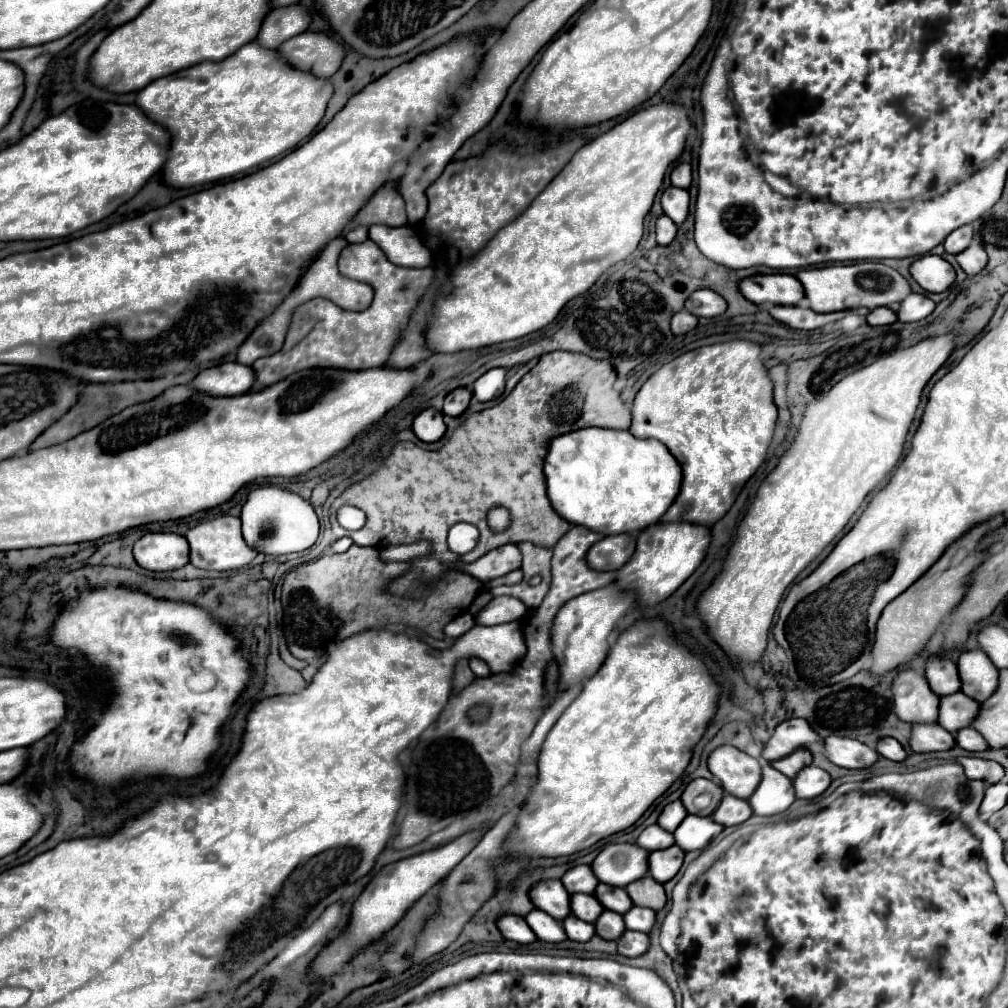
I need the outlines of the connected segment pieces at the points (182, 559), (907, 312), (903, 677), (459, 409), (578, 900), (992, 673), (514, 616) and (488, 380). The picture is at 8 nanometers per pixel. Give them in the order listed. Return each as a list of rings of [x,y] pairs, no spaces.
[[[173,532],[145,534],[133,546],[139,566],[153,572],[171,572],[189,562],[189,542]]]
[[[909,294],[897,312],[899,322],[917,322],[935,310],[935,302],[923,294]]]
[[[901,668],[891,684],[895,712],[905,722],[937,722],[939,696],[929,688],[925,676],[913,668]]]
[[[455,388],[447,394],[445,404],[443,404],[443,412],[447,416],[459,416],[467,410],[469,400],[471,400],[471,392],[467,388]]]
[[[573,894],[571,896],[571,912],[583,922],[593,924],[603,910],[605,908],[599,906],[599,900],[593,894]]]
[[[979,648],[961,652],[957,658],[957,670],[961,678],[961,692],[977,702],[989,698],[999,684],[997,668]]]
[[[495,596],[475,618],[481,626],[497,626],[505,622],[515,622],[527,612],[527,606],[513,596]]]
[[[493,368],[477,378],[473,386],[473,396],[479,402],[491,402],[503,394],[505,388],[505,368]]]

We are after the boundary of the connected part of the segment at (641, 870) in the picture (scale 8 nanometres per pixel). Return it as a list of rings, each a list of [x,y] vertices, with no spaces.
[[[611,844],[597,854],[591,868],[599,882],[625,888],[647,874],[647,856],[649,852],[637,844]]]

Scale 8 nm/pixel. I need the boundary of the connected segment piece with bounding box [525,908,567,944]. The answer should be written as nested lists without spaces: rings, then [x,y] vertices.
[[[531,910],[527,916],[525,916],[529,928],[535,932],[535,936],[543,942],[563,942],[567,936],[563,934],[563,928],[561,928],[561,922],[551,918],[549,914],[545,914],[543,910]]]

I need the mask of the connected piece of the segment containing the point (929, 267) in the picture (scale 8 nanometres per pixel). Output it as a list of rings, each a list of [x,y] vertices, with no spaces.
[[[933,254],[915,260],[909,272],[915,278],[915,282],[927,292],[943,292],[955,282],[953,266],[941,256],[933,256]]]

